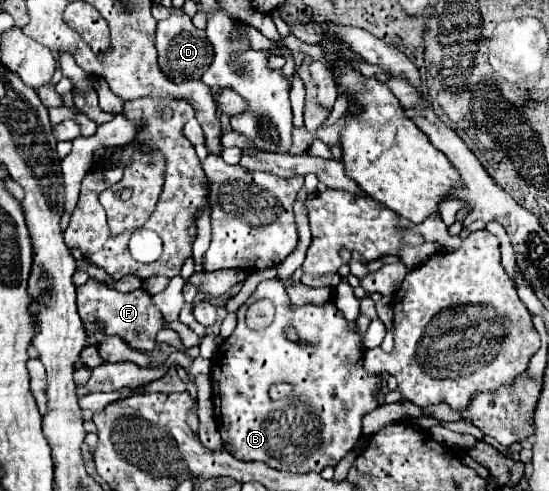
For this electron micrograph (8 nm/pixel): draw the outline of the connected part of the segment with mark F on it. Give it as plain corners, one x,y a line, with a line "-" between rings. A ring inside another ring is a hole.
88,279
76,291
78,291
78,313
86,323
86,333
90,335
90,343
98,345
108,335
120,335
132,349
138,351
150,351
156,345
156,333
162,329
164,321
144,289
122,293
110,285
98,283
96,279
-
94,319
104,321
104,327
96,329

